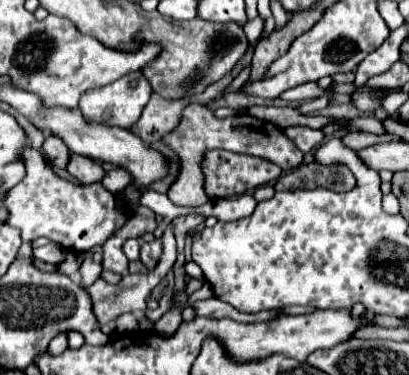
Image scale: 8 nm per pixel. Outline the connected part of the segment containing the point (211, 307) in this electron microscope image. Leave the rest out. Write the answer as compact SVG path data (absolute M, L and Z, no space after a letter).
M210 298L210 300L198 300L192 304L196 316L206 316L206 318L230 318L236 322L264 322L270 318L276 318L278 312L270 310L270 312L256 312L256 314L246 314L240 312L236 308L232 308L230 304L224 304L218 298Z

